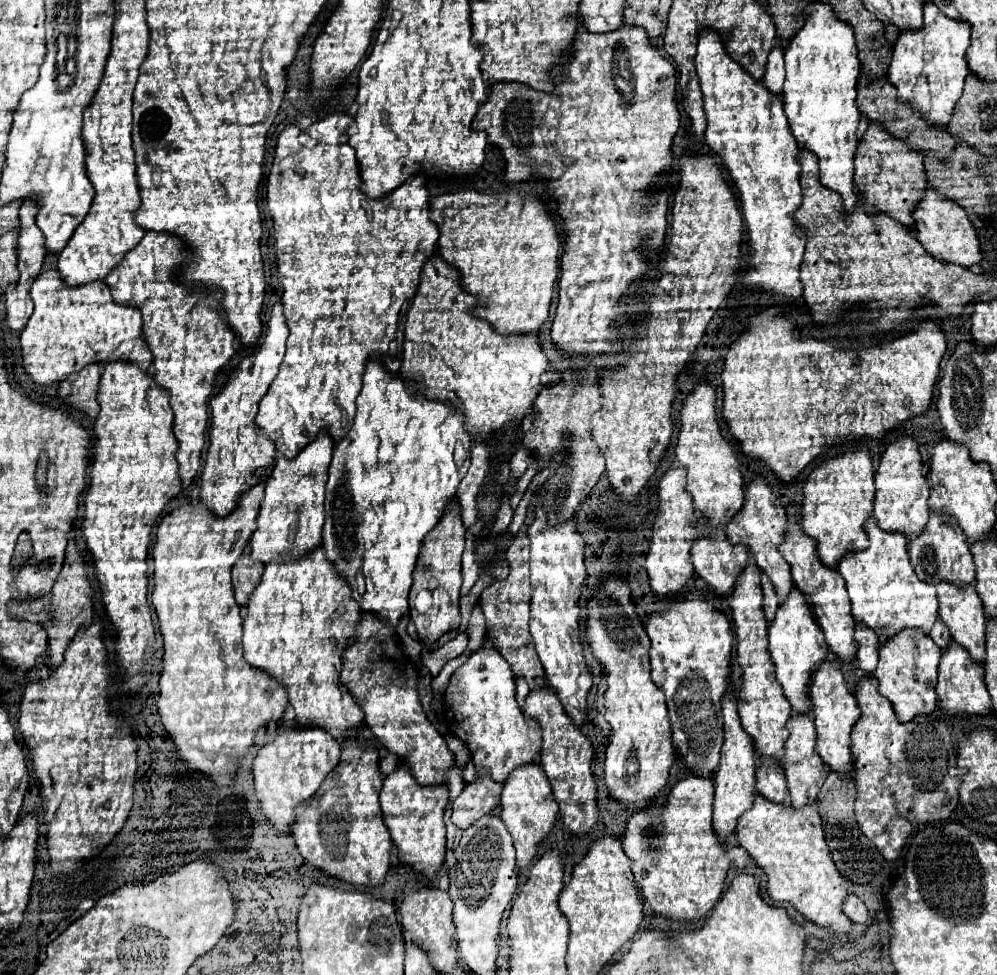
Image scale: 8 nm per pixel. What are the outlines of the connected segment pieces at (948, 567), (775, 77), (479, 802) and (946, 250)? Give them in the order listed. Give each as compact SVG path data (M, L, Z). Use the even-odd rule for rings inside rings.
M931 510L929 512L929 522L923 528L919 536L915 536L909 542L909 556L911 564L923 580L929 580L937 584L939 580L949 580L955 584L969 584L975 580L975 566L973 566L973 556L969 550L969 542L963 536L955 516L947 516L941 510Z
M773 46L769 60L767 60L767 68L765 68L765 84L767 88L771 88L771 92L781 92L781 84L785 78L785 70L783 70L783 48Z
M477 772L477 778L473 782L467 782L463 792L453 802L453 824L465 830L475 820L489 814L499 802L501 788L503 786L495 782L489 774Z
M925 188L921 202L913 210L913 220L915 220L917 238L921 240L925 250L937 260L945 260L945 262L953 262L961 266L971 266L981 262L975 228L971 226L965 208L959 204L953 204L951 198L941 196L933 188Z

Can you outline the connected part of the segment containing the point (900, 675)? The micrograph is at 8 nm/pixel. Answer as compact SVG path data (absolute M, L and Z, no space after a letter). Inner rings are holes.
M905 628L879 648L879 664L875 676L879 680L879 694L889 698L901 722L911 720L917 714L931 714L937 708L937 666L941 648L921 632L919 628Z

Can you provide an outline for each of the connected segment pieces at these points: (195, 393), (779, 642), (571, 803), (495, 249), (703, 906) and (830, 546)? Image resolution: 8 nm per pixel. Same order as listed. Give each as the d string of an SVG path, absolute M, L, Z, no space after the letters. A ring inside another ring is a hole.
M145 230L137 248L129 250L121 264L107 274L105 282L113 288L113 300L133 304L143 316L143 336L153 352L153 376L159 386L171 392L171 408L175 414L173 432L179 440L177 460L183 488L191 484L199 466L205 444L205 428L209 422L209 396L219 370L233 356L233 330L221 310L223 292L211 286L195 286L181 280L181 266L193 260L193 250L169 232Z
M793 586L789 596L783 600L783 604L777 608L777 614L773 622L769 624L769 654L777 670L777 680L783 686L785 696L791 702L793 712L809 712L811 702L807 698L811 672L817 670L817 666L827 658L827 642L823 636L821 626L815 622L811 614L811 606L807 604L803 592Z
M547 682L541 688L529 690L523 710L527 716L535 718L543 730L543 746L541 746L539 764L549 778L555 800L559 802L565 830L573 834L587 834L597 822L597 806L595 806L597 786L591 774L591 760L593 760L595 750L593 750L591 740L583 734L581 726L577 726L567 716L557 692Z
M461 188L461 190L453 190L453 192L443 192L433 196L431 200L431 218L433 222L439 226L439 254L453 266L457 266L463 274L463 286L467 292L481 296L479 298L479 306L477 306L477 316L487 320L489 324L493 324L501 334L509 334L509 332L539 332L541 324L547 320L549 314L549 306L551 306L551 298L553 298L553 288L555 288L555 280L559 274L559 250L561 250L561 234L559 234L559 222L549 214L547 204L533 196L527 194L525 198L521 194L509 194L509 192L501 192L501 194L485 194L481 190L471 190L471 188Z
M683 768L683 778L669 788L669 794L647 808L635 810L627 816L627 826L621 836L623 852L633 860L633 876L639 882L643 898L651 904L655 914L663 914L675 920L697 920L707 916L707 912L719 900L725 888L727 868L731 864L725 846L717 838L711 824L711 804L713 804L713 778L697 776L693 770Z
M865 446L853 452L835 454L831 460L821 462L809 472L801 512L803 532L817 540L819 558L823 560L823 564L835 568L847 552L869 546L863 524L873 512L873 494L873 462Z

